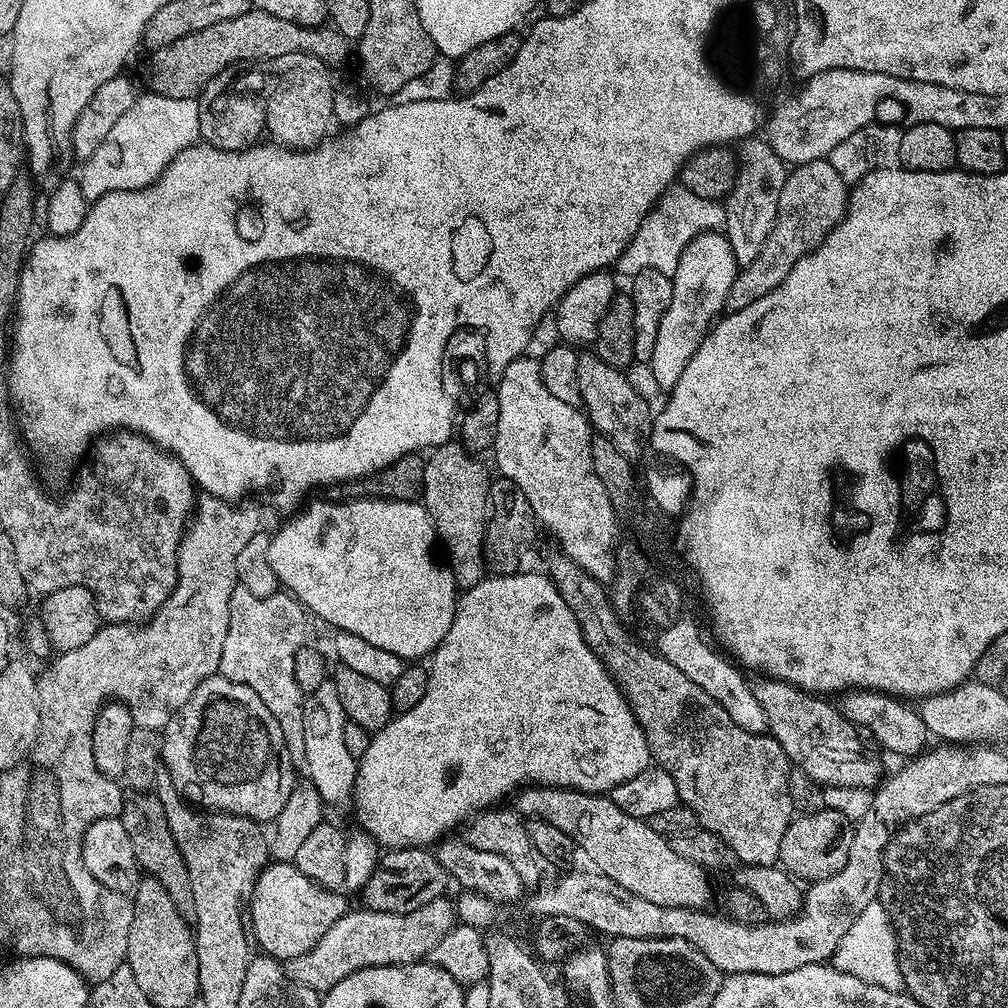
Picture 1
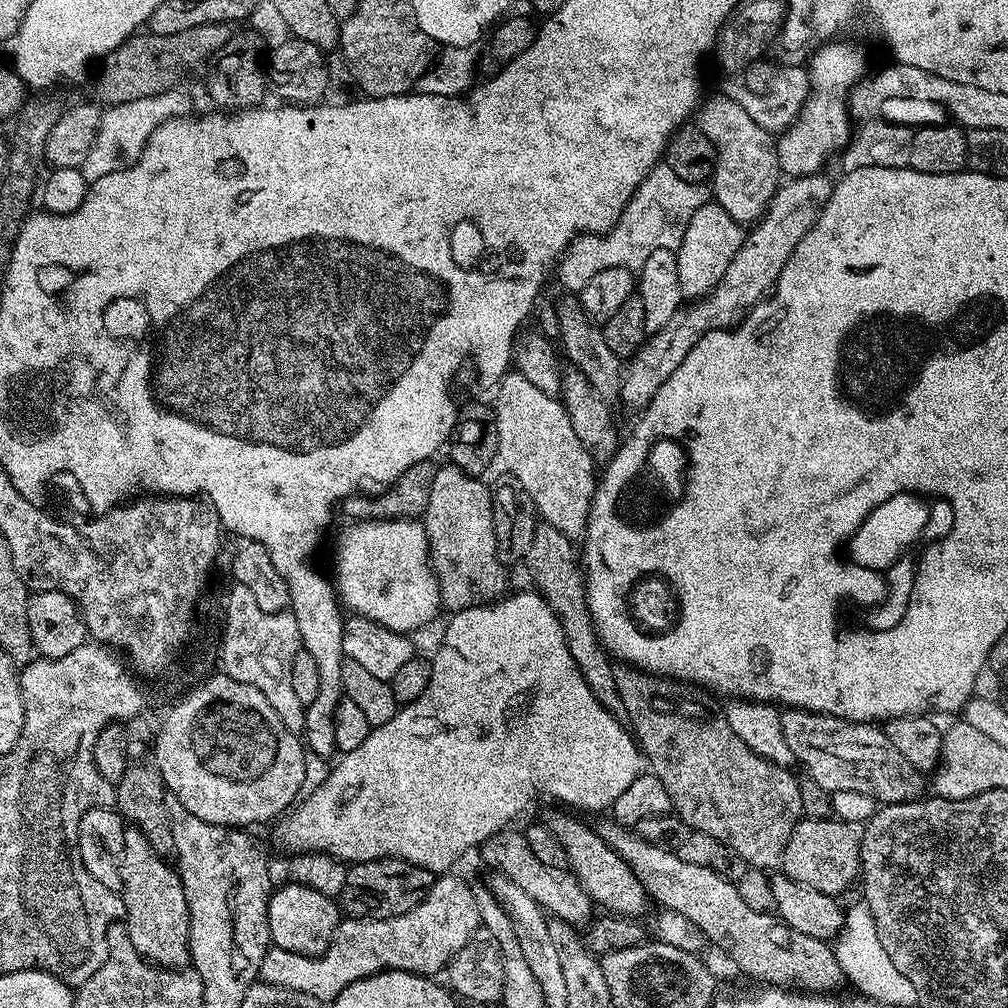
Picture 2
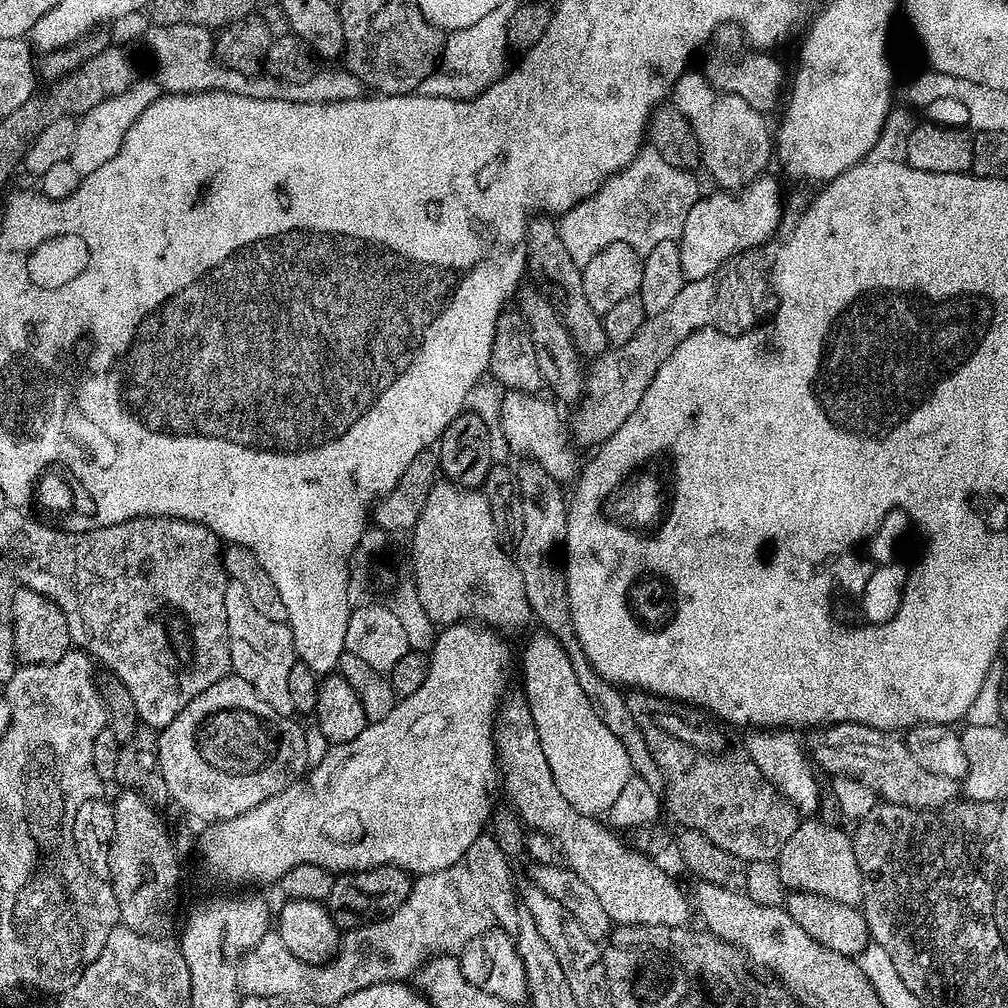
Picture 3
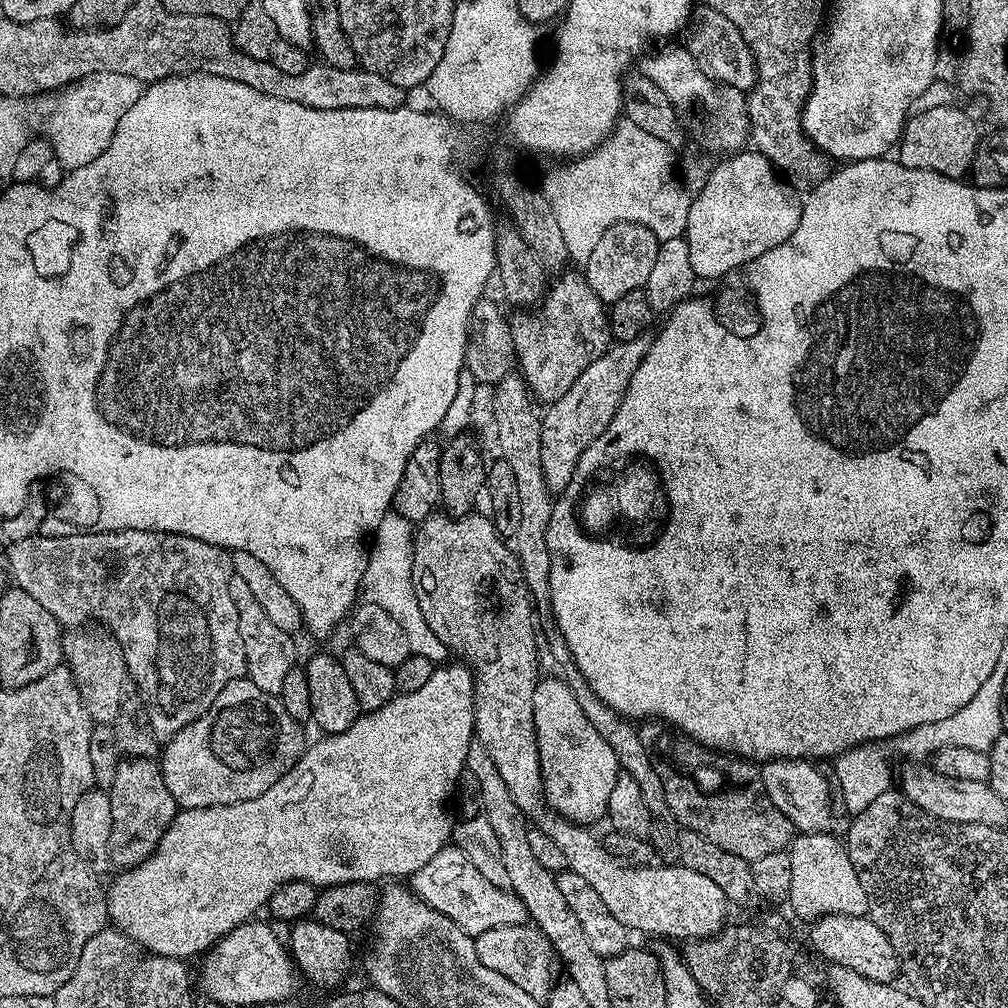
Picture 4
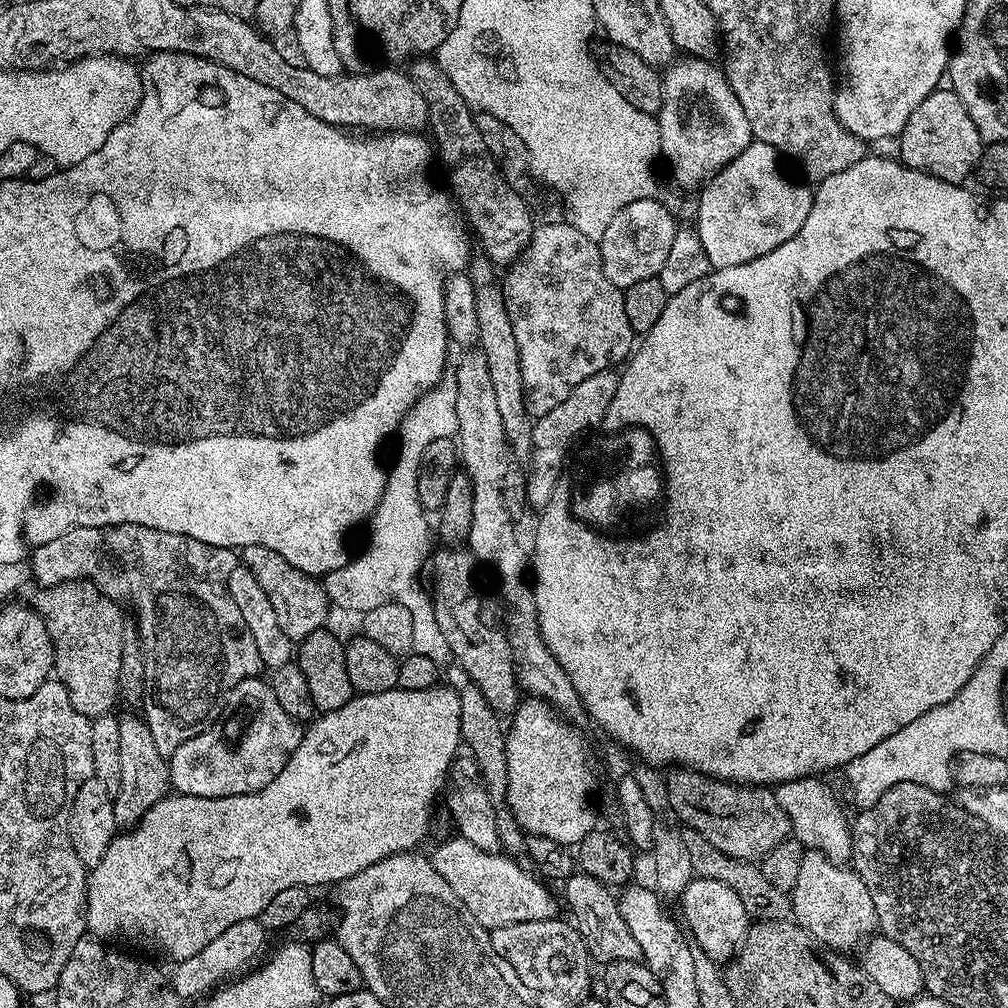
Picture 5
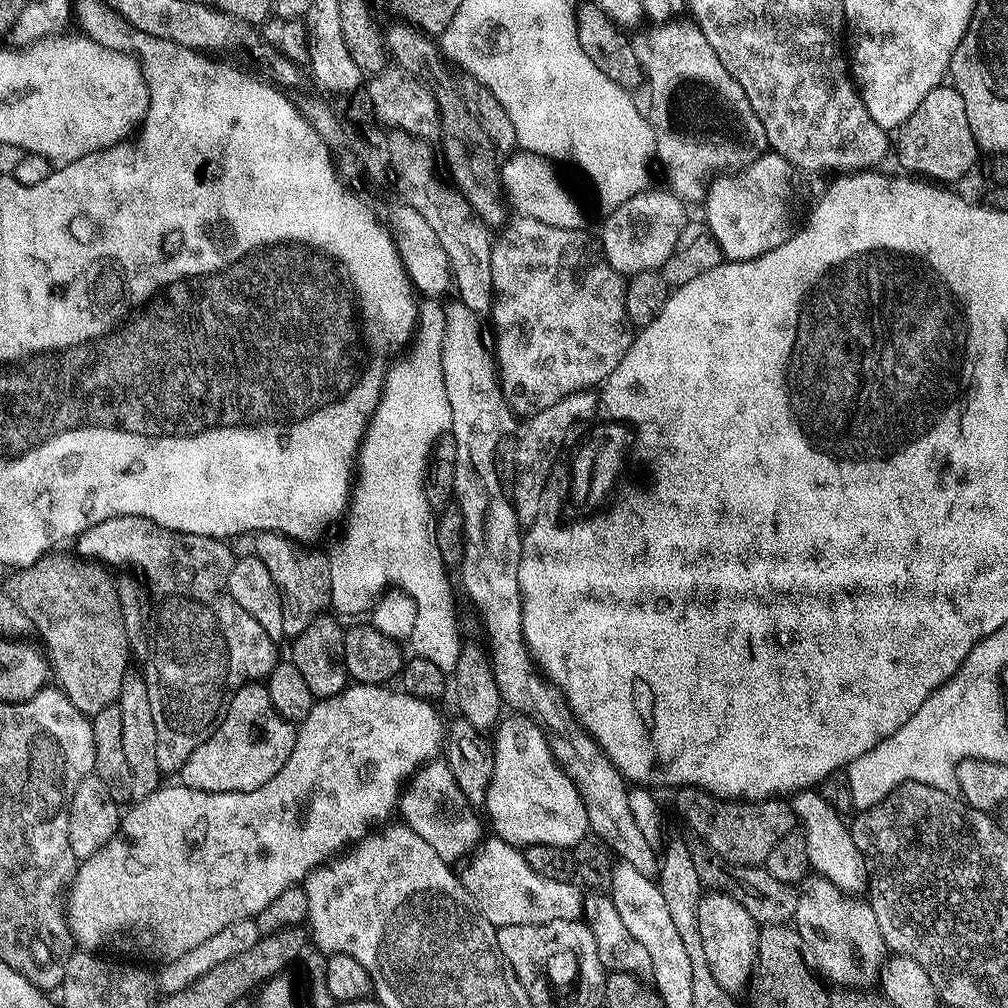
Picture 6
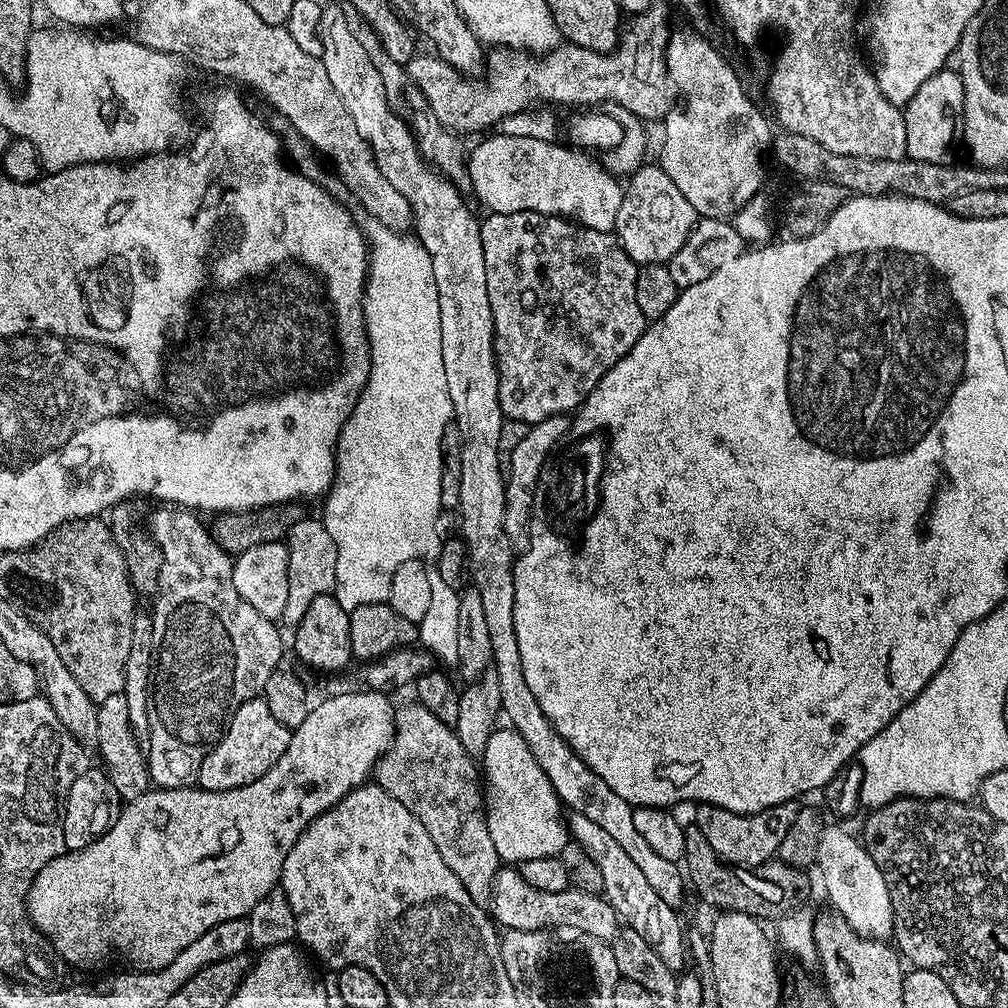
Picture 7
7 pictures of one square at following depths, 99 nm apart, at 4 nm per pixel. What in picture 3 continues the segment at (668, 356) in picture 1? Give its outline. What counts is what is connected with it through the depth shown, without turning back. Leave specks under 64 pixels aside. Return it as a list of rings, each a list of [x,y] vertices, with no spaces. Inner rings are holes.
[[[768,174],[758,176],[743,191],[737,191],[735,194],[728,190],[716,190],[713,193],[713,196],[701,195],[700,199],[694,202],[694,206],[690,206],[690,214],[686,214],[686,226],[682,226],[678,243],[685,281],[706,278],[714,274],[740,252],[749,252],[752,248],[767,245],[768,239],[782,228],[782,196],[780,200],[780,192]]]

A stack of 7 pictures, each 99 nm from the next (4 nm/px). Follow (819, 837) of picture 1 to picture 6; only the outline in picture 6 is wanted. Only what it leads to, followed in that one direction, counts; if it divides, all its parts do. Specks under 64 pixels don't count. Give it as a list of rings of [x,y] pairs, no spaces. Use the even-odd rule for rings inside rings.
[[[819,874],[809,875],[799,894],[794,927],[814,964],[816,959],[815,967],[841,989],[871,989],[868,987],[881,979],[881,969],[886,961],[882,930],[878,930],[878,918],[874,918],[871,903],[864,901],[863,904],[860,898],[842,891]]]

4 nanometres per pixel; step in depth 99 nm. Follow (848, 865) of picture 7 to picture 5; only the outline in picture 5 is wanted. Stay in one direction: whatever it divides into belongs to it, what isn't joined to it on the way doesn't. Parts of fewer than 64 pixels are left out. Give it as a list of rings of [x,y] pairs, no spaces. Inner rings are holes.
[[[815,776],[798,778],[785,784],[775,785],[778,806],[786,810],[786,818],[792,827],[791,835],[804,845],[805,849],[821,852],[830,862],[847,865],[852,859],[852,829],[846,809],[834,799],[834,794],[824,785],[823,779]]]

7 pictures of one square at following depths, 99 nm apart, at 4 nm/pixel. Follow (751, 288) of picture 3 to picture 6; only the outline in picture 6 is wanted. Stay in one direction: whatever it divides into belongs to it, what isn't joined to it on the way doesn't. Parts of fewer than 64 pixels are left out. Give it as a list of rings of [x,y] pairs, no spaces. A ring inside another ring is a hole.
[[[589,390],[570,394],[562,398],[562,402],[554,402],[554,406],[546,406],[542,414],[534,414],[523,421],[524,429],[516,436],[515,478],[510,485],[510,499],[515,506],[515,516],[523,529],[531,528],[541,517],[539,514],[544,492],[554,464],[559,456],[562,456],[562,449],[566,444],[566,433],[575,429],[581,422],[591,421],[597,412],[597,393]]]

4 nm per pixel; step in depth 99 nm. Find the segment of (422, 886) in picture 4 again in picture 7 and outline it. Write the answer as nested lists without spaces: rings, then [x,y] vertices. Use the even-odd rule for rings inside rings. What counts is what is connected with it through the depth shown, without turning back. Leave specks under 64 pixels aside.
[[[512,866],[501,867],[496,874],[496,880],[492,883],[490,912],[495,923],[504,930],[513,928],[533,932],[539,928],[577,928],[605,942],[615,940],[618,935],[617,914],[603,895],[575,890],[550,894],[550,890],[536,890]]]

